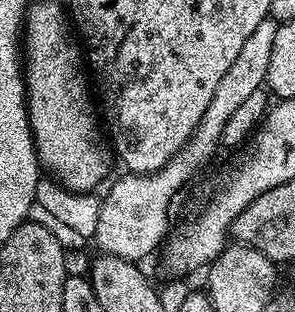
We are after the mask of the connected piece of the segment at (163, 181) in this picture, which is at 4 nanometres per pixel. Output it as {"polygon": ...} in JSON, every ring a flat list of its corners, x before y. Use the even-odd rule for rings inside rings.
{"polygon":[[269,17,260,21,260,25,256,25,256,30,240,48,236,61,232,61,232,66,229,67,228,73,224,73,220,85,216,85,216,93,212,93,212,101,208,109,204,109,200,125,189,141,160,170,153,171,151,175,122,173,114,184,109,184,110,192,106,196,103,194,100,199,99,221,92,238,92,243,99,247,97,250,101,254,143,261,142,259,148,258,154,250,159,250,168,235,166,229,170,225,170,202,173,201,174,194,213,157,214,150,219,150,224,125,228,123,228,117,232,117,234,110,240,106,240,101,246,100,251,93,263,90,277,28,278,24]]}

